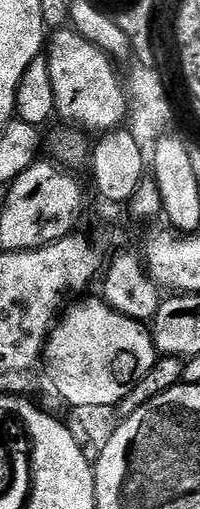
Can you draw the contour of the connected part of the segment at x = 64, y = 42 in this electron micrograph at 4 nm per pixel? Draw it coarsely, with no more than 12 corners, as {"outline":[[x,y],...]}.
{"outline":[[47,41],[55,113],[100,135],[127,116],[127,89],[95,43]]}

